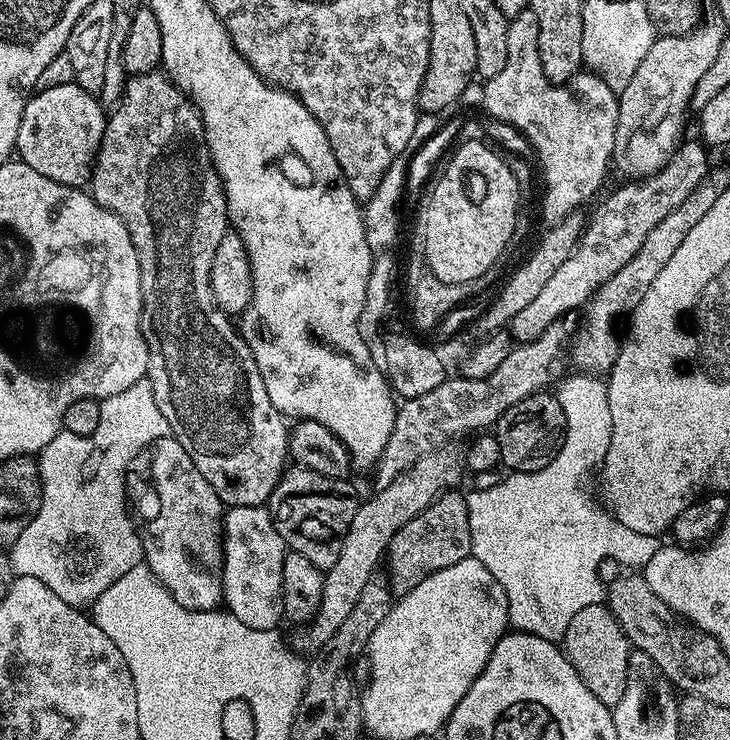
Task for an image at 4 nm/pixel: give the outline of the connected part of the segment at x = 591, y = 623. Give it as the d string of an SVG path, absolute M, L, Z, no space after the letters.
M603 603L587 606L574 615L562 637L562 651L574 670L578 670L578 678L586 682L586 690L590 690L594 698L613 706L626 694L630 645L622 626Z

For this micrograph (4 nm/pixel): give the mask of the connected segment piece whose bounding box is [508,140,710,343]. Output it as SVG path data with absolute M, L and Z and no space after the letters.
M696 140L696 142L683 141L677 149L675 155L668 160L666 166L656 172L652 176L643 177L639 180L632 180L628 185L616 189L610 196L606 197L593 212L589 215L587 224L582 230L580 239L576 244L575 250L570 258L566 258L561 266L554 270L554 275L542 286L542 291L534 298L534 301L516 314L509 325L508 330L512 338L517 343L532 341L536 337L541 336L542 330L546 330L547 326L557 323L562 314L576 309L581 309L586 304L593 293L614 276L630 259L641 249L642 243L646 240L651 230L654 230L658 223L669 212L676 210L697 189L703 182L710 171L710 163L708 164L709 151L705 145Z

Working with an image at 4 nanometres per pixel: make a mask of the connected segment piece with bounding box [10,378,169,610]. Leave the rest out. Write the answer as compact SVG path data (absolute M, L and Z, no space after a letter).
M147 378L139 380L134 386L130 386L130 390L122 390L122 394L114 394L110 398L101 400L100 409L102 410L102 418L98 418L98 430L94 430L92 436L79 436L78 434L70 434L69 432L61 430L60 433L38 453L40 482L42 484L42 502L40 503L40 509L36 517L30 522L30 526L26 526L26 530L22 530L18 542L14 542L10 549L12 571L16 576L38 578L38 582L50 586L50 590L54 590L54 594L58 594L58 598L62 598L62 602L66 602L70 606L81 610L91 606L102 594L102 590L106 590L109 586L114 586L114 582L118 582L118 578L122 578L122 574L126 574L129 570L134 570L134 566L142 563L145 543L138 528L132 525L132 520L128 517L128 504L124 501L124 479L128 476L128 467L131 466L132 459L134 459L140 451L141 455L145 450L152 447L154 441L169 435L168 423L166 422L166 418L162 418L162 410L158 410L158 402L154 402L152 384Z

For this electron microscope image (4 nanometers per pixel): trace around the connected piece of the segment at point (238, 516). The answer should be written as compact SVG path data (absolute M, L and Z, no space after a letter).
M238 506L224 513L224 598L223 607L250 630L279 629L284 620L282 566L286 545L267 507Z

